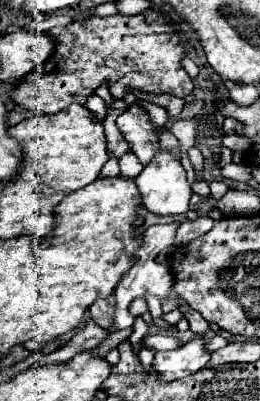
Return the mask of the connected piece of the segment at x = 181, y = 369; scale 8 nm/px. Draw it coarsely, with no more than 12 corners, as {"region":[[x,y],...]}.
{"region":[[204,339],[154,355],[164,383],[200,371],[208,363]]}

